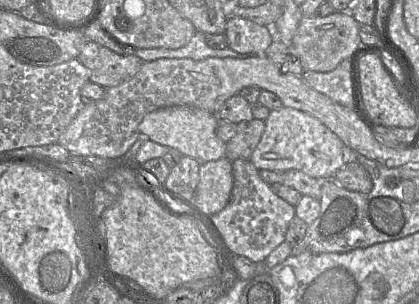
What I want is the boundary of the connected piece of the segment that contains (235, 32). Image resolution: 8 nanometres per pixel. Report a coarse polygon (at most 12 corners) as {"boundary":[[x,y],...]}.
{"boundary":[[229,16],[228,48],[266,56],[273,26]]}

